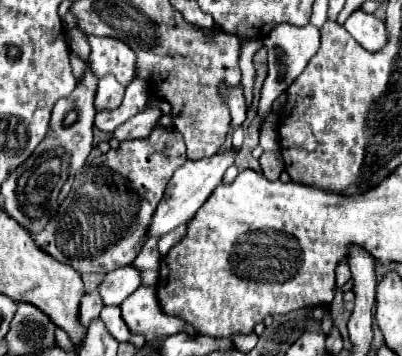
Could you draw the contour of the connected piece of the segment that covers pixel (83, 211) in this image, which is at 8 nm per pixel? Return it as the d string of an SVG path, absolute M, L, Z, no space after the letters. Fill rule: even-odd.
M157 126L149 138L145 140L127 140L121 142L121 148L109 150L107 154L99 154L93 160L87 160L85 168L75 178L75 184L69 196L59 206L57 214L49 220L49 224L41 232L29 232L37 248L53 256L55 260L69 264L79 274L91 272L111 272L119 266L127 266L139 254L145 244L145 230L151 226L151 218L159 200L163 198L165 186L173 172L187 160L183 136L175 128Z

